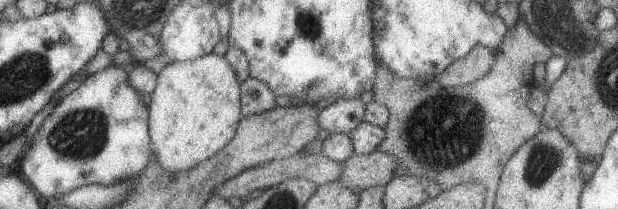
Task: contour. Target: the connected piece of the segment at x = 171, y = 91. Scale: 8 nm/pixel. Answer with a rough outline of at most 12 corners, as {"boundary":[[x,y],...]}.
{"boundary":[[222,55],[174,61],[150,104],[155,154],[192,171],[246,116]]}

